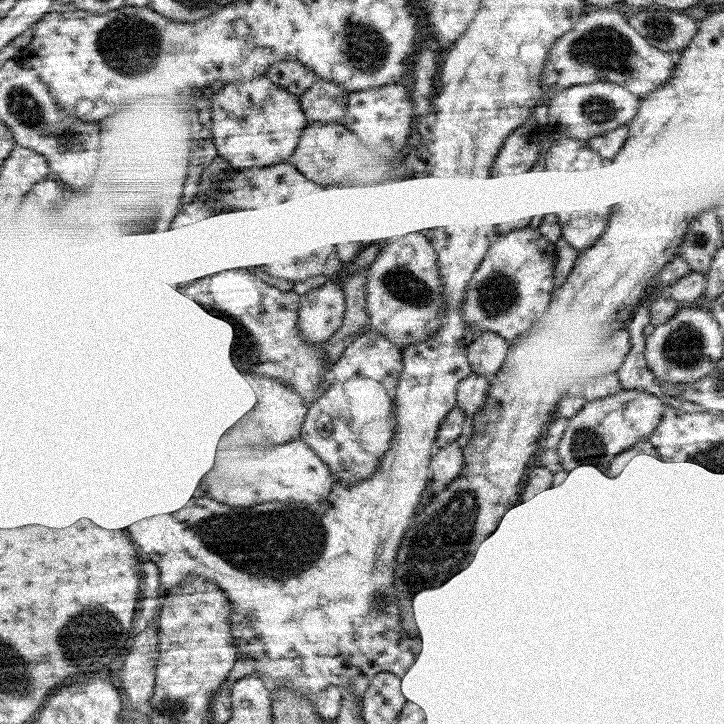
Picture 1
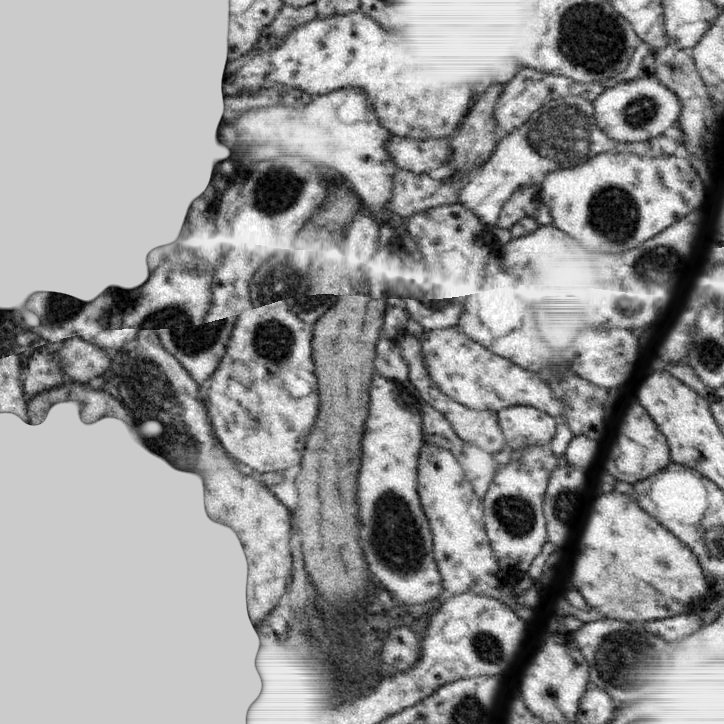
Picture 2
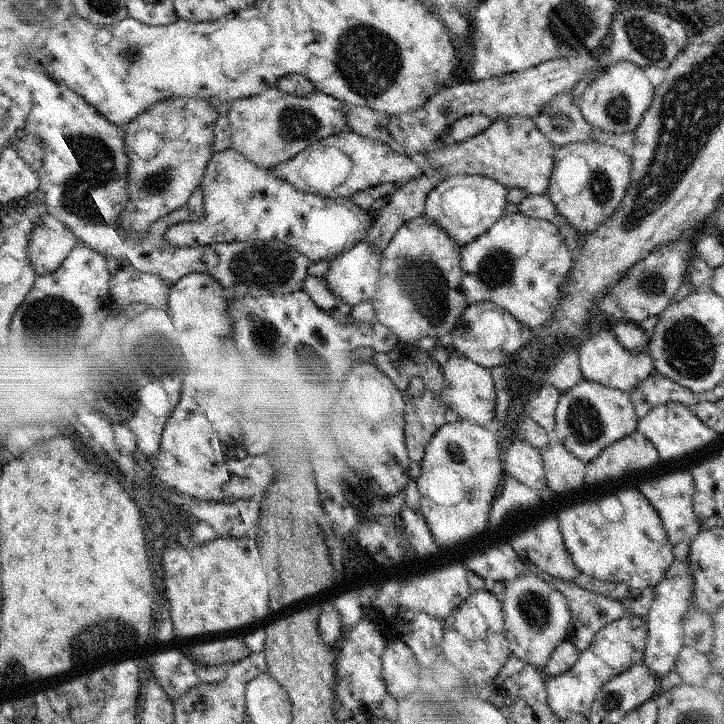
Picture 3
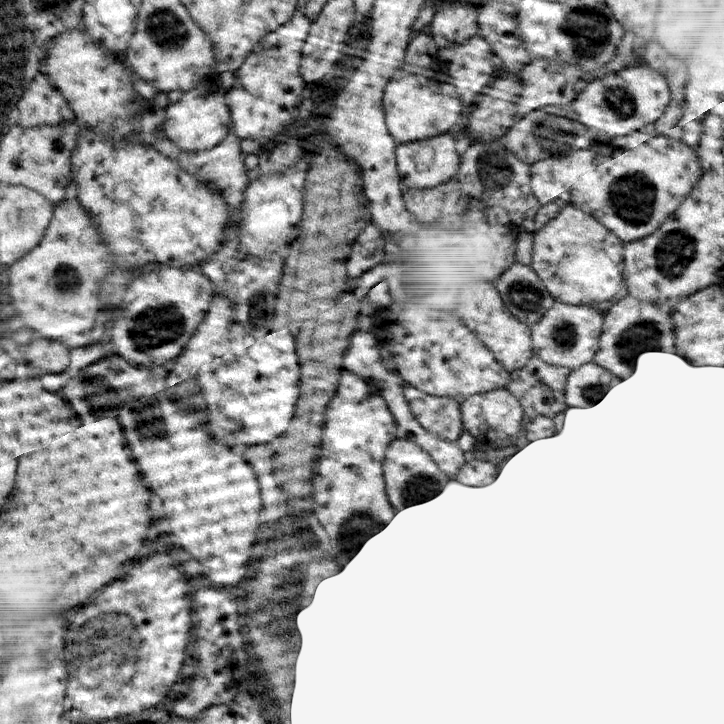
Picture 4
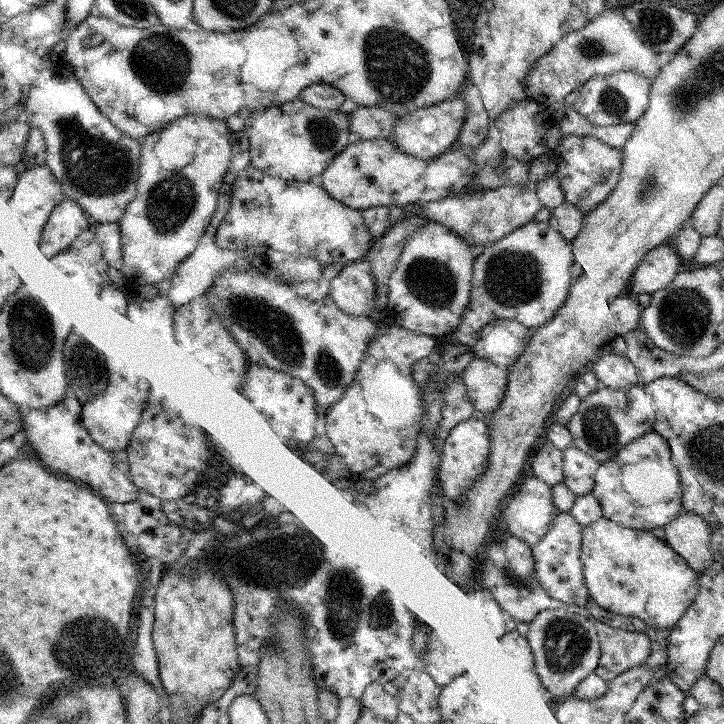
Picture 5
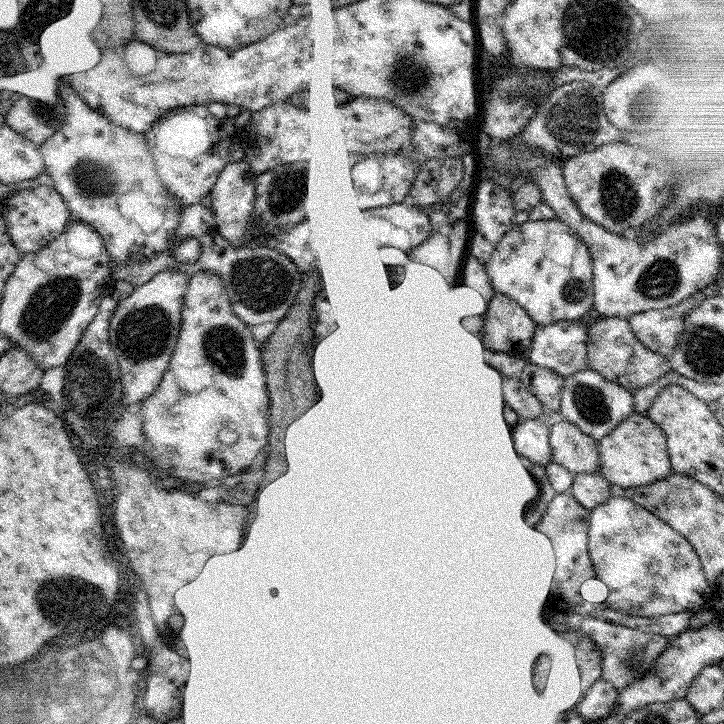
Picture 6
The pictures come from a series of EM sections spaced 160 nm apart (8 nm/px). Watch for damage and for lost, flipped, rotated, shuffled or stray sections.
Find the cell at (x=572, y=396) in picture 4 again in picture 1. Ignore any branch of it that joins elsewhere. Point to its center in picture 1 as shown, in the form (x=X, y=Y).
(x=600, y=430)

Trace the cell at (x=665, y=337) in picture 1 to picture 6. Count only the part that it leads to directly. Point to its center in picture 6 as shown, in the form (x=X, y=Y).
(x=713, y=350)

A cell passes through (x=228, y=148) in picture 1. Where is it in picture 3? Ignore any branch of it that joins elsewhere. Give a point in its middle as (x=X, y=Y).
(x=268, y=129)

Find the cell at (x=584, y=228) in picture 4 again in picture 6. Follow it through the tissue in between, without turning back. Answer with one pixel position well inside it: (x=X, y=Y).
(x=544, y=267)

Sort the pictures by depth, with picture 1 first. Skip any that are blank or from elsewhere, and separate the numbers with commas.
1, 5, 3, 6, 2, 4

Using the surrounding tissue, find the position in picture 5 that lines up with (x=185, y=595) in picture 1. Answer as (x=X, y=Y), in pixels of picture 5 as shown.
(x=178, y=614)

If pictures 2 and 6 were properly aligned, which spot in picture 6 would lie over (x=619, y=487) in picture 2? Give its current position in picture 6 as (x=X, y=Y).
(x=627, y=489)

